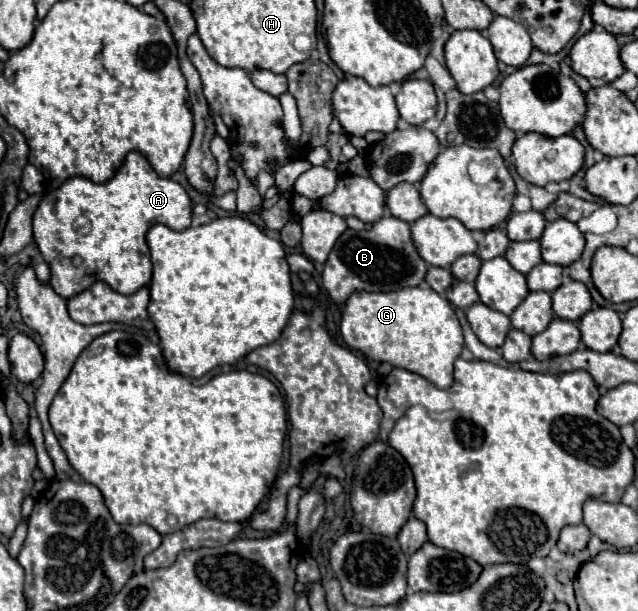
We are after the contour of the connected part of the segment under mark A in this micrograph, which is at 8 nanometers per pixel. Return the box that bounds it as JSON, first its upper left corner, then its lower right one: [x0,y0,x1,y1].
[32,152,192,300]

